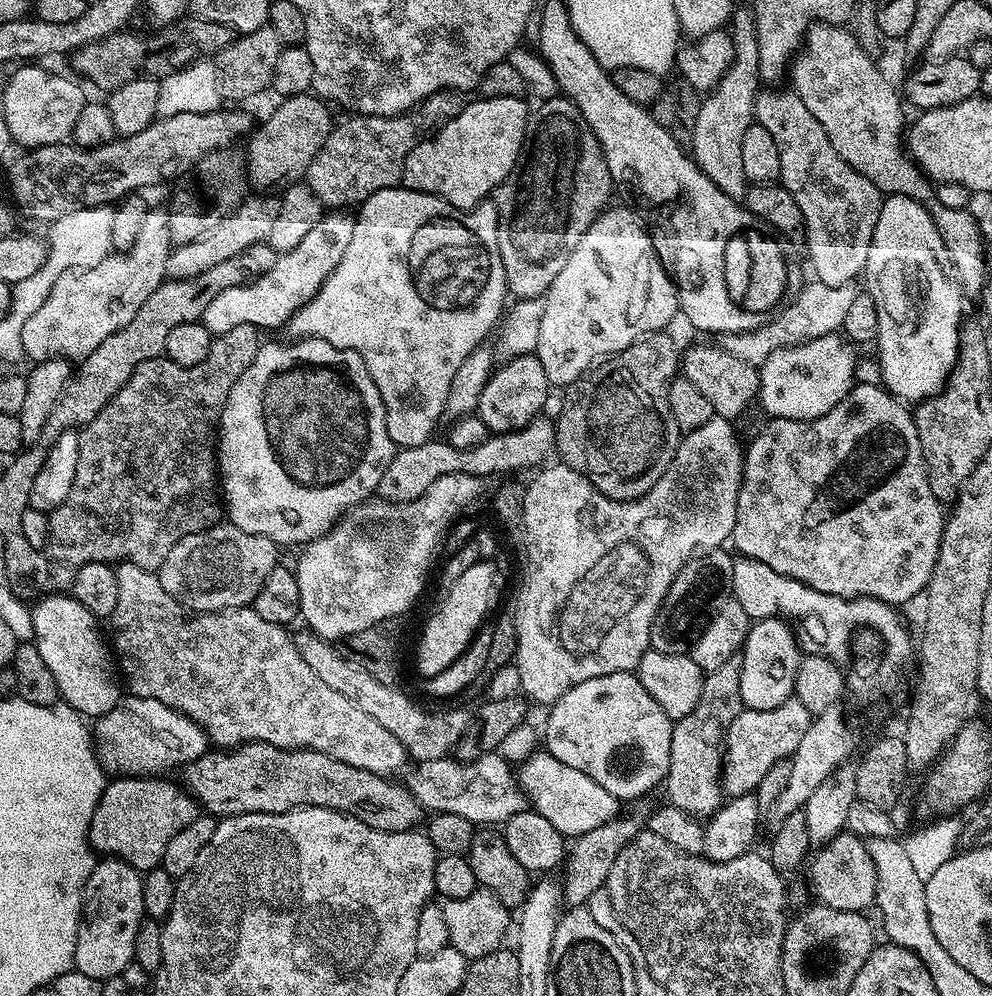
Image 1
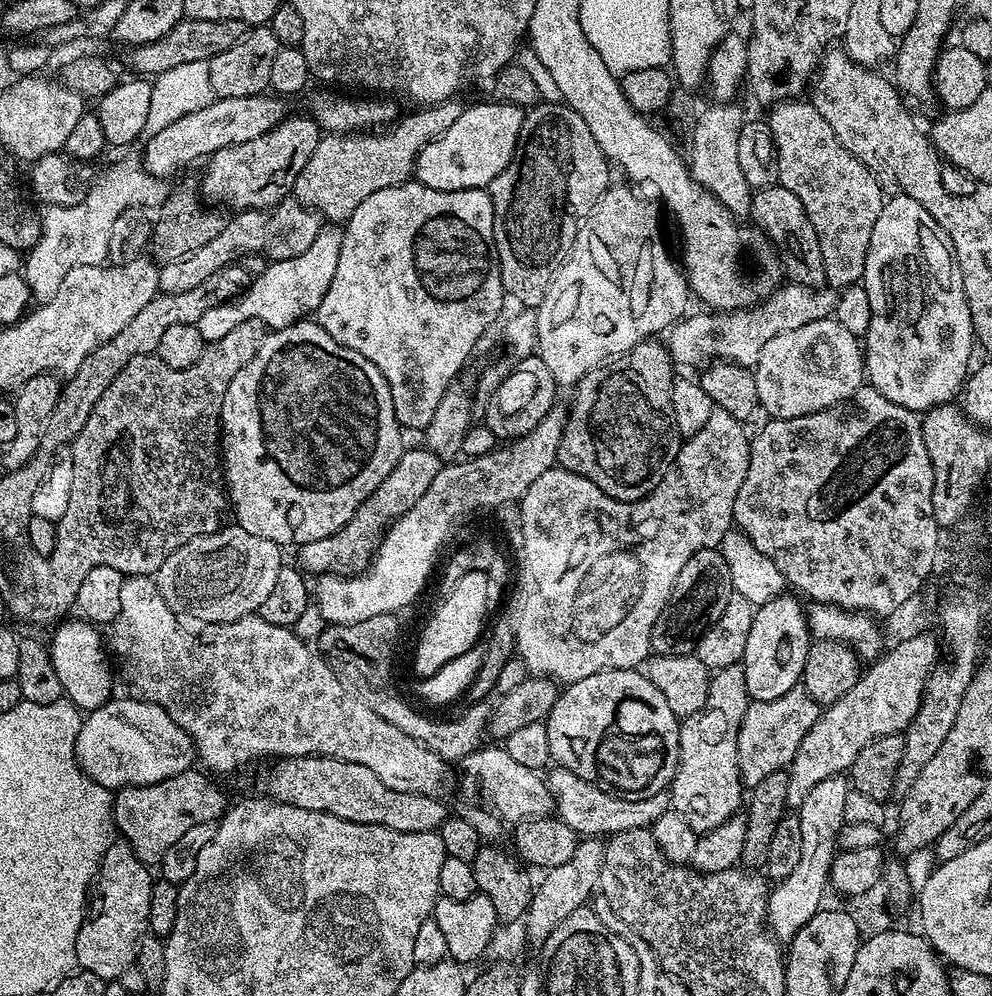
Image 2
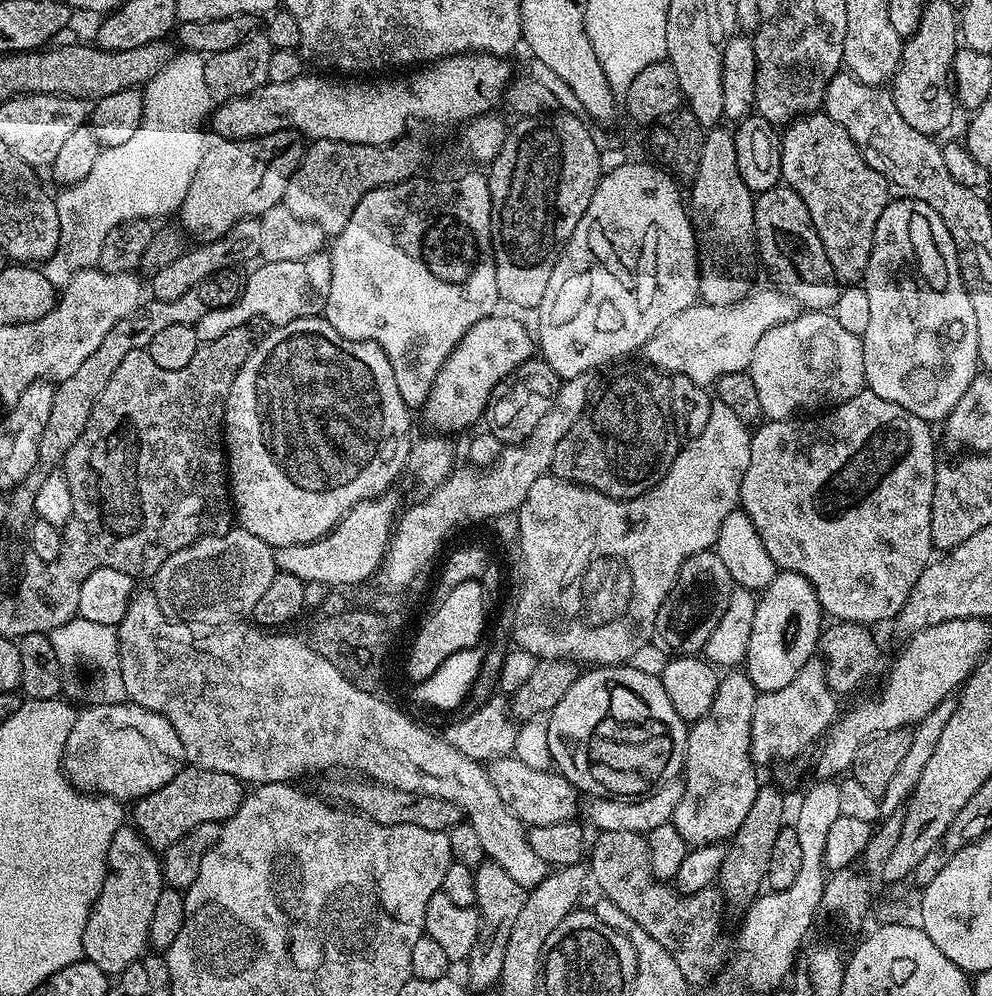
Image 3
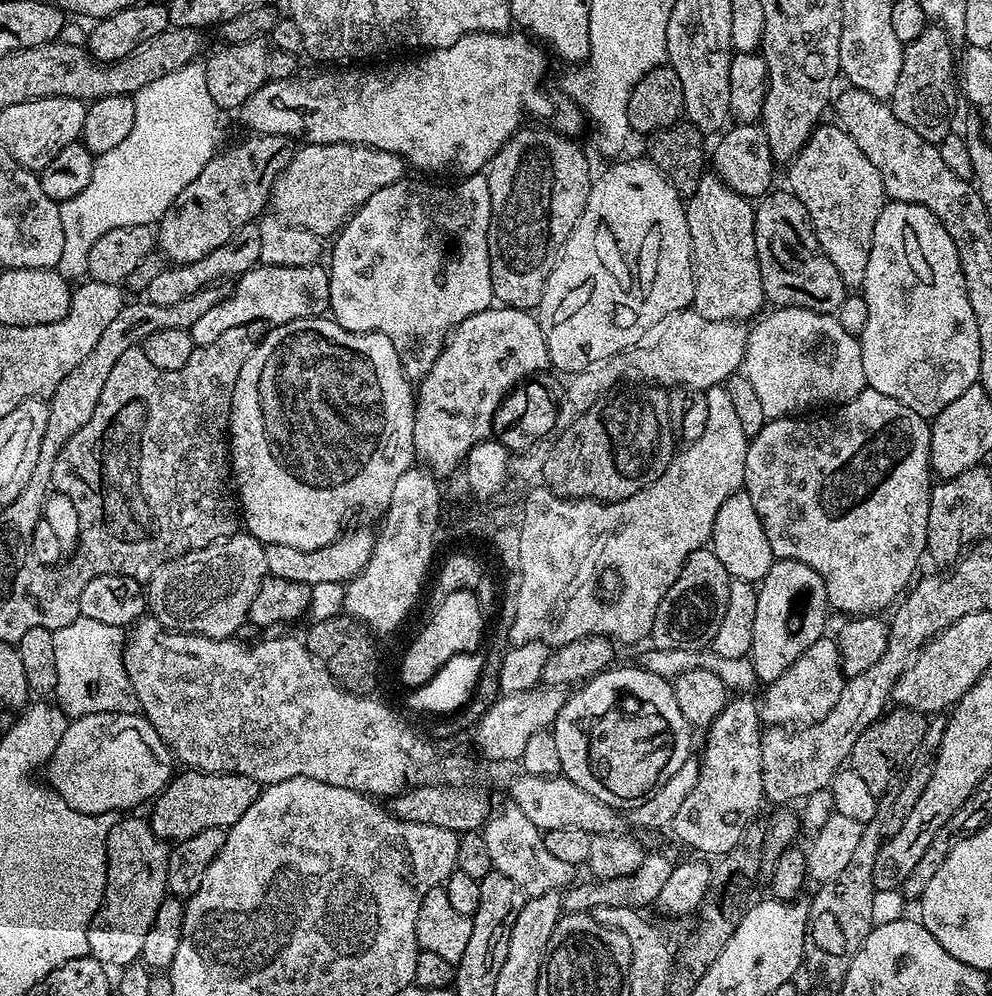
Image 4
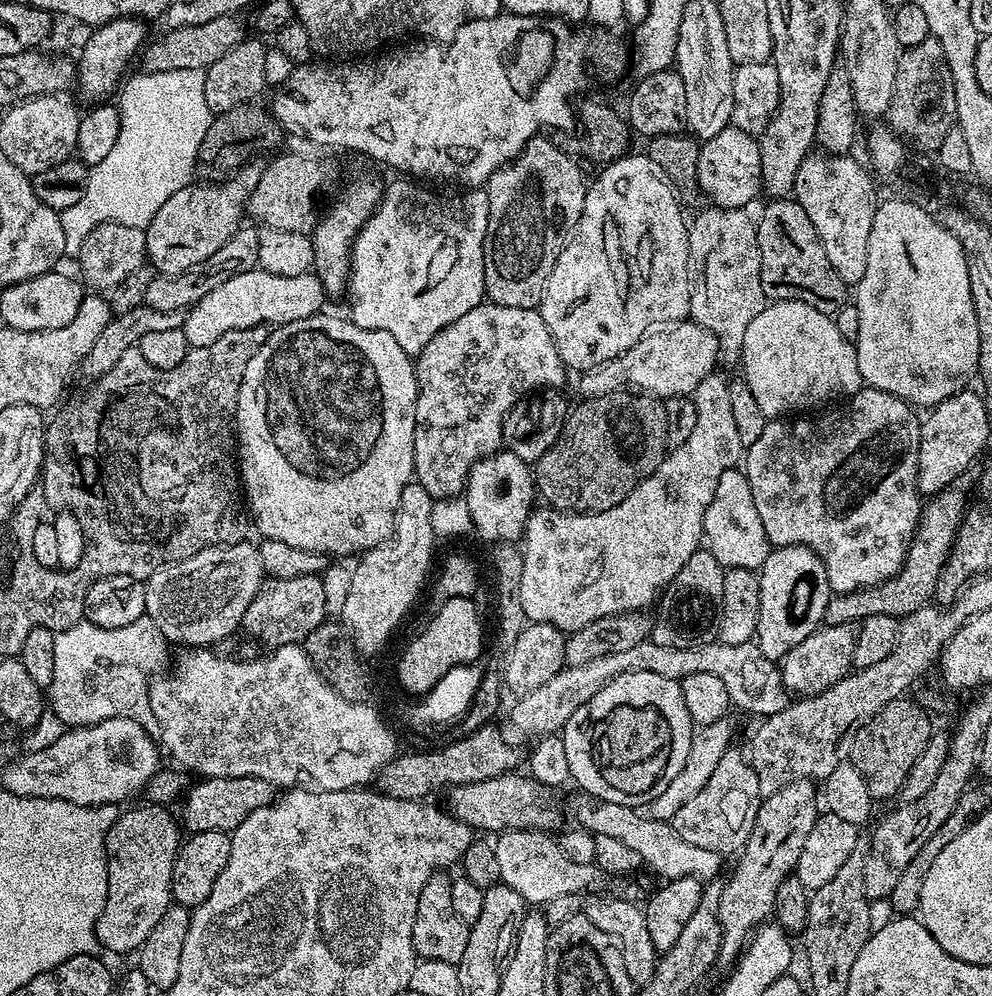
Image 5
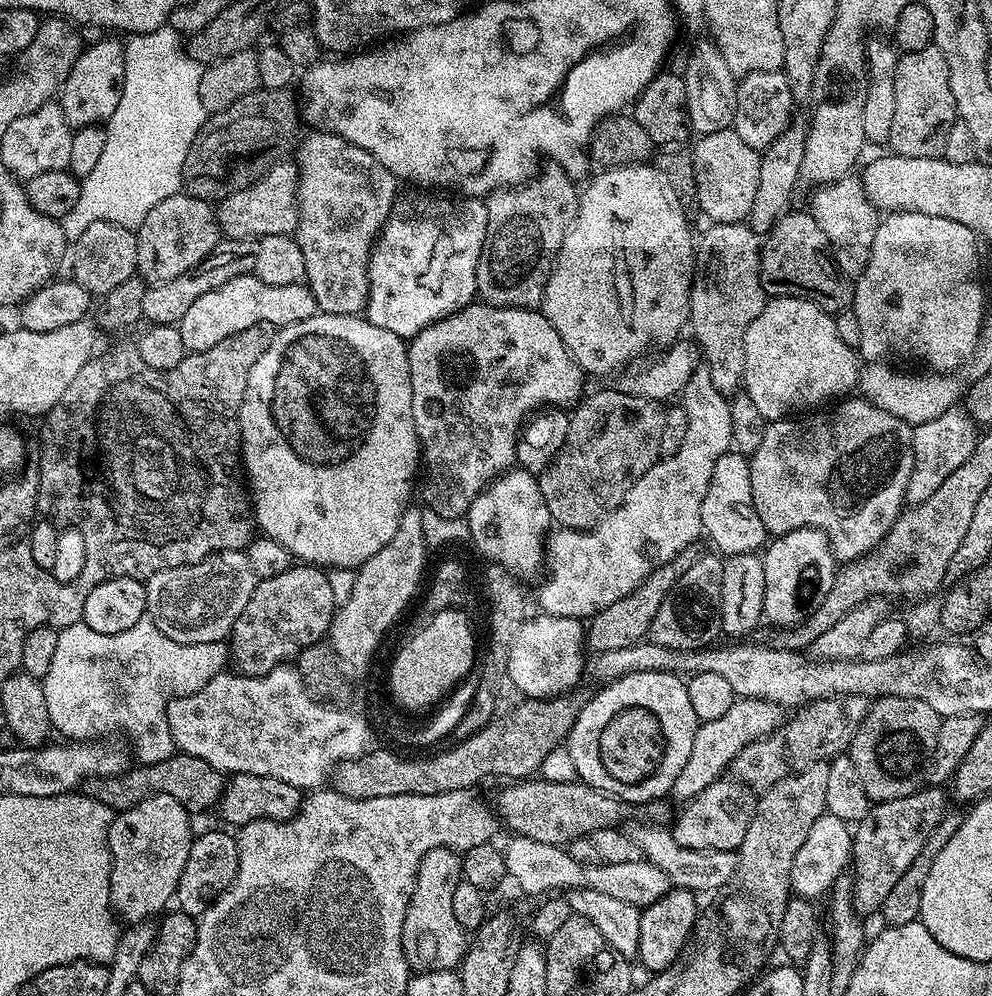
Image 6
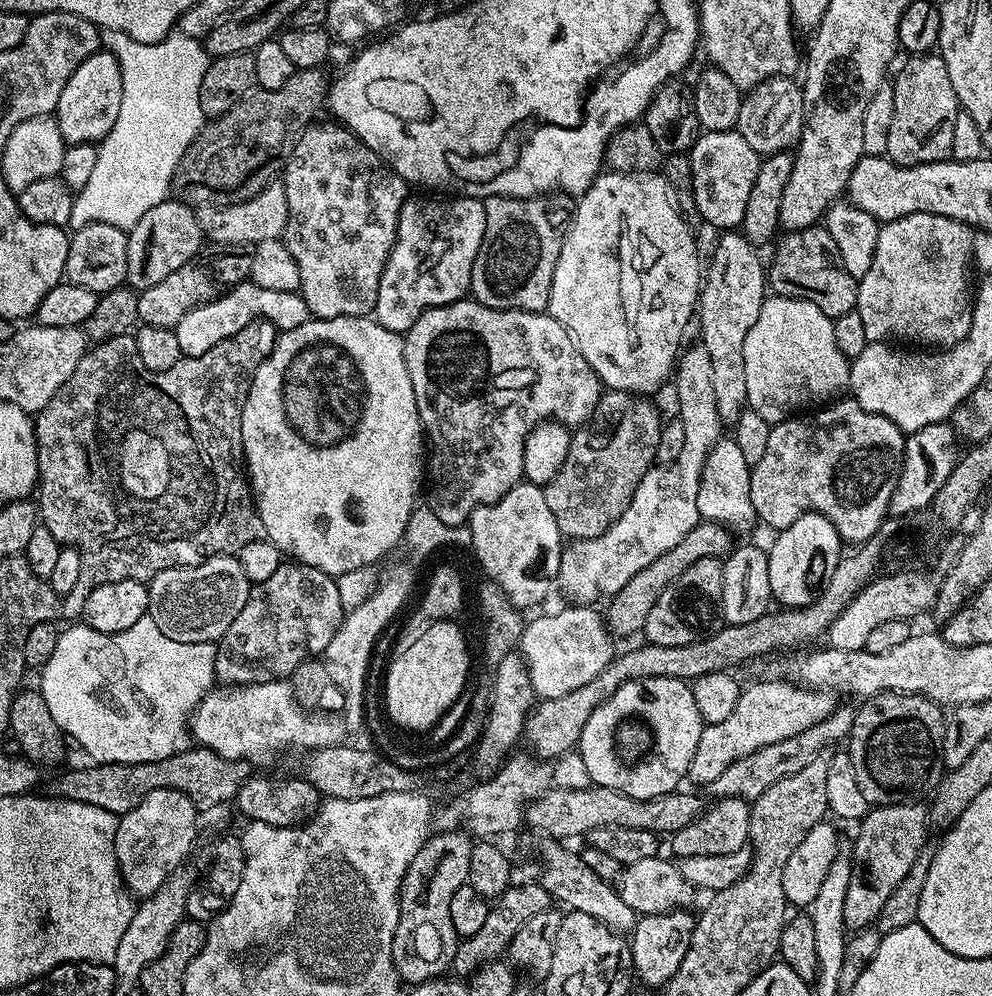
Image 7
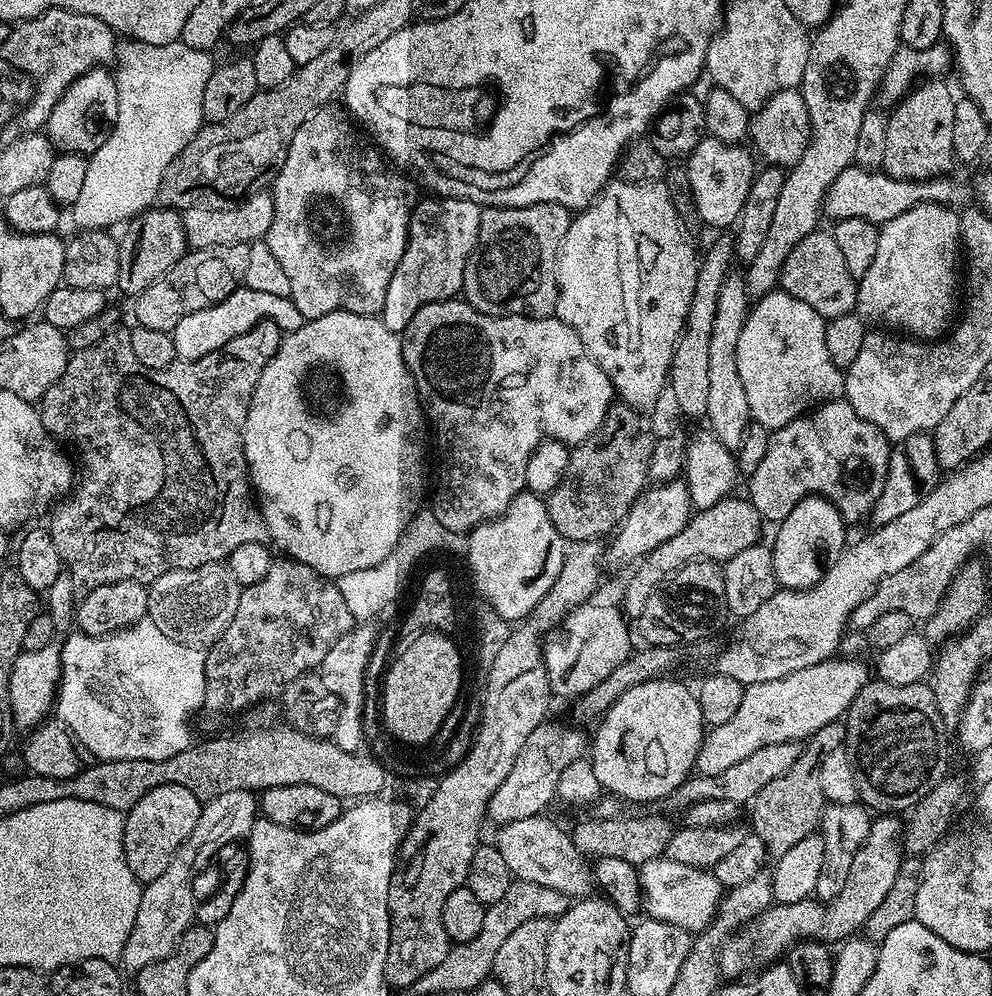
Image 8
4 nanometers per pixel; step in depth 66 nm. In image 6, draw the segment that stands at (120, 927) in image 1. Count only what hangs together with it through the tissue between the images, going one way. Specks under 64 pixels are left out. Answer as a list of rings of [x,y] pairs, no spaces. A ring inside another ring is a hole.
[[[154,794],[138,802],[138,806],[130,806],[124,812],[113,815],[112,825],[108,831],[108,845],[112,855],[110,898],[113,913],[125,925],[151,921],[151,916],[159,917],[169,907],[167,904],[173,903],[178,878],[182,874],[182,866],[186,866],[186,858],[190,854],[190,846],[194,839],[191,819],[193,820],[193,817],[188,809],[182,806],[182,802],[178,802],[178,798],[170,798],[170,794]]]

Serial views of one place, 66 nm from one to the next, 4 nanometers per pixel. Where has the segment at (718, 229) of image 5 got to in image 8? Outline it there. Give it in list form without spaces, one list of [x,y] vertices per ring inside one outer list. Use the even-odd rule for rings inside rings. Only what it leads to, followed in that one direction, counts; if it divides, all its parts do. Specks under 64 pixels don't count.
[[[729,274],[718,294],[718,310],[714,318],[714,330],[710,336],[710,395],[706,402],[706,420],[710,431],[728,448],[739,449],[740,443],[748,432],[752,411],[746,402],[746,389],[738,374],[738,334],[748,321],[750,297],[743,275]]]

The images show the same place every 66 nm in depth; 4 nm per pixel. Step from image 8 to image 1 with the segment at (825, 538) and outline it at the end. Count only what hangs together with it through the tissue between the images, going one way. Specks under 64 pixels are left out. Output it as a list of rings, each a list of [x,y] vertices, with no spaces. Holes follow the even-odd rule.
[[[783,619],[758,620],[752,625],[742,649],[742,702],[744,708],[750,710],[774,710],[774,706],[782,706],[782,702],[793,699],[796,690],[796,675],[802,659],[802,648],[798,643],[795,631]]]

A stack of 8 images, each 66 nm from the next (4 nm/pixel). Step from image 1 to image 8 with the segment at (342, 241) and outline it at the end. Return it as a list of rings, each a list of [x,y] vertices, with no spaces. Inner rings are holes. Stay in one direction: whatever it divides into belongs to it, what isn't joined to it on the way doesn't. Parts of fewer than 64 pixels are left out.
[[[241,286],[234,289],[230,298],[226,298],[221,304],[198,310],[194,314],[186,314],[186,318],[182,318],[182,322],[178,322],[178,326],[174,326],[172,331],[174,350],[181,360],[197,360],[226,346],[230,338],[246,334],[246,330],[263,320],[273,320],[284,334],[298,330],[306,323],[304,316],[298,314],[298,306],[294,306],[291,296],[265,294],[263,290],[250,290]]]

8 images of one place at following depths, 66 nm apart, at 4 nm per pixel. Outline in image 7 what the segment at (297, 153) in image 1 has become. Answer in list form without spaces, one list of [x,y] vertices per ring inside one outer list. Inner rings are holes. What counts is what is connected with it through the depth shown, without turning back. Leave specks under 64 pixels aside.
[[[169,198],[150,206],[134,227],[127,229],[126,281],[127,287],[143,290],[162,282],[169,274],[174,274],[178,266],[186,266],[201,255],[200,247],[206,244],[202,226],[196,217],[196,209],[182,201]]]

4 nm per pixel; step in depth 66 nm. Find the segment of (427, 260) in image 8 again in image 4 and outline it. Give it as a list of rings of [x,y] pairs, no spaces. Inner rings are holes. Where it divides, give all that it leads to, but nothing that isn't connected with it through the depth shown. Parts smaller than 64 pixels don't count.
[[[468,174],[463,177],[464,180],[461,184],[456,184],[453,188],[443,188],[440,184],[419,184],[416,180],[411,178],[405,178],[394,182],[390,186],[382,186],[382,190],[378,190],[378,194],[370,194],[370,198],[362,205],[358,211],[353,212],[348,217],[348,223],[340,229],[338,235],[335,237],[334,243],[331,245],[330,256],[332,252],[332,264],[330,263],[330,271],[328,274],[328,281],[330,282],[330,302],[328,303],[330,309],[331,319],[336,320],[346,330],[351,332],[381,332],[386,334],[386,338],[390,338],[390,342],[394,342],[394,350],[398,350],[398,358],[402,362],[402,370],[408,376],[409,380],[413,382],[419,382],[424,379],[425,374],[428,373],[428,367],[436,360],[436,355],[444,348],[444,342],[448,339],[452,329],[458,327],[463,320],[470,318],[470,314],[478,314],[482,310],[493,307],[494,297],[492,295],[492,283],[490,282],[490,250],[488,249],[488,231],[490,230],[490,214],[492,213],[492,207],[490,206],[490,186],[488,185],[488,177],[484,174]]]

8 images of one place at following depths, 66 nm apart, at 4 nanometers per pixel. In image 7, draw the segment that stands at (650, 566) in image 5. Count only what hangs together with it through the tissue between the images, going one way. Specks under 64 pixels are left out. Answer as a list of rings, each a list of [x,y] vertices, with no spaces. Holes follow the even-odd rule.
[[[702,346],[696,348],[685,347],[681,351],[674,369],[674,384],[676,380],[676,404],[680,407],[678,419],[682,426],[686,426],[686,443],[682,446],[682,454],[674,458],[669,464],[656,464],[645,474],[642,482],[638,482],[638,490],[630,498],[630,506],[619,516],[611,526],[600,536],[589,540],[571,541],[560,554],[560,575],[558,588],[564,591],[565,601],[576,606],[592,606],[605,598],[611,598],[638,574],[638,570],[646,570],[654,558],[662,558],[666,550],[674,550],[690,530],[694,530],[696,524],[701,523],[698,514],[698,486],[702,478],[702,470],[710,450],[716,447],[722,438],[722,421],[718,414],[718,406],[714,403],[714,385],[712,385],[712,373],[710,353]]]

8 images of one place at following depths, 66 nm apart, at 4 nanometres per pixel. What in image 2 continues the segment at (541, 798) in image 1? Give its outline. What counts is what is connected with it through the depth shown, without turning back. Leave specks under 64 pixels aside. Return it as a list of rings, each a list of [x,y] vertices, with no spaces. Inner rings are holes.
[[[559,766],[553,767],[547,773],[546,779],[555,815],[562,822],[566,822],[570,830],[584,838],[607,838],[622,830],[651,828],[655,820],[660,820],[662,814],[670,811],[670,796],[667,791],[633,800],[627,796],[603,792],[596,784],[586,782],[578,778],[578,774]]]

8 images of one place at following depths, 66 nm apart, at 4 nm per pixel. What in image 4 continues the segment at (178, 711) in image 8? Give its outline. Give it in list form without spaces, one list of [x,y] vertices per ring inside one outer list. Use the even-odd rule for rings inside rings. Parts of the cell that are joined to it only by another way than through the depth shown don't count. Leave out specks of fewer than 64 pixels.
[[[79,616],[70,626],[53,631],[54,655],[58,665],[58,686],[54,693],[64,715],[69,718],[99,712],[127,712],[134,697],[130,678],[124,665],[125,629],[94,622],[94,618]]]

